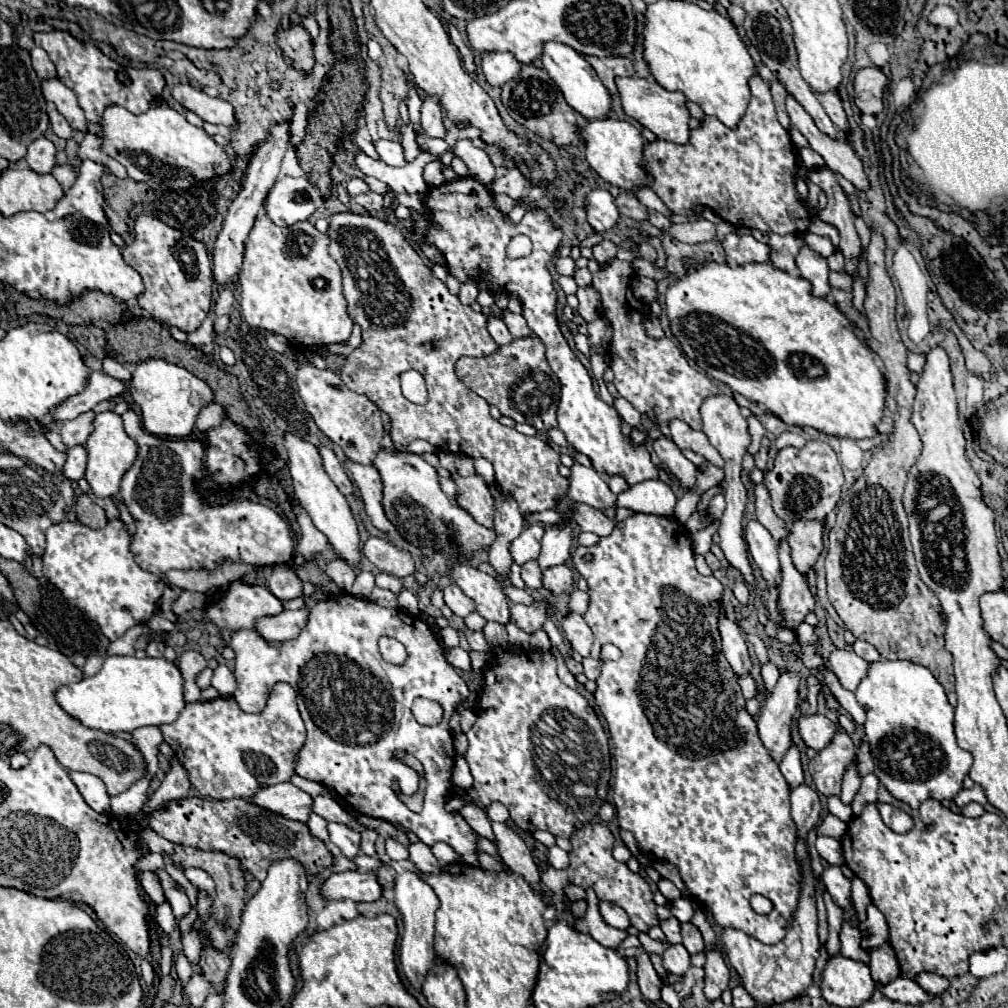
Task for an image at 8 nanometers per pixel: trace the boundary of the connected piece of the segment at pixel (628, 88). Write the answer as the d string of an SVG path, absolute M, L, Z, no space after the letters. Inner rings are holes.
M618 77L616 85L618 85L618 91L620 91L620 101L622 101L626 115L636 119L642 127L650 129L658 139L682 143L682 145L688 143L688 139L690 139L690 127L688 127L690 113L688 113L688 107L686 107L688 99L682 93L666 91L654 79L650 83L648 79L640 79L640 77Z

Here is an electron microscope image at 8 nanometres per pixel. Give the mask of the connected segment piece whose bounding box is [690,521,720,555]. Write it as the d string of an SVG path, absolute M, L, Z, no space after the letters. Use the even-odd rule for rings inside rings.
M714 521L714 525L710 525L710 529L704 529L702 533L694 533L690 539L692 539L692 549L694 549L694 555L706 555L710 551L710 545L712 545L712 535L718 531L718 521Z

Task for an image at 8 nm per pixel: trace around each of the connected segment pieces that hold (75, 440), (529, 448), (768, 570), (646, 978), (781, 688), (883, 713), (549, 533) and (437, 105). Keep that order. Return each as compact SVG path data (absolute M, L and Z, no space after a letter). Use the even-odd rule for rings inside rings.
M88 411L88 413L82 413L78 415L76 419L72 421L66 421L62 423L60 427L60 435L62 435L62 441L68 445L68 447L74 447L74 445L82 445L86 443L86 439L90 437L90 433L94 431L94 411Z
M336 213L330 219L330 255L338 261L344 277L344 297L348 301L350 317L362 327L362 345L346 357L346 365L340 371L342 381L356 393L372 399L378 409L392 417L392 441L394 445L410 445L416 439L424 439L440 449L484 457L494 465L496 485L504 495L518 503L522 513L546 511L556 507L556 497L568 491L570 481L558 473L560 453L556 453L546 441L526 437L516 429L504 427L500 421L492 419L486 399L480 399L470 391L454 373L454 363L464 357L488 357L498 349L498 343L490 337L486 329L486 315L478 315L470 307L464 307L456 295L452 295L442 281L432 277L426 261L414 251L414 247L404 237L402 229L378 219L374 215L354 215ZM408 369L416 369L426 379L430 401L426 405L410 403L400 391L400 375Z
M752 521L746 527L746 541L748 541L748 551L754 557L754 563L762 571L766 587L768 589L780 587L782 573L776 553L776 541L772 539L772 535L758 521Z
M642 953L636 957L638 961L638 985L640 985L640 991L642 991L642 997L650 1003L656 1003L660 999L660 979L650 963L650 957L648 953Z
M782 669L780 679L766 697L766 703L758 717L760 739L778 763L782 761L792 741L790 725L798 711L798 687L800 675L790 669Z
M878 661L870 665L868 675L860 681L856 689L856 699L864 707L866 719L866 737L874 755L874 773L880 783L894 793L896 799L908 803L916 809L926 799L954 799L962 791L962 781L970 771L972 755L958 747L954 735L954 707L948 703L948 697L942 685L934 679L934 675L912 661Z
M562 515L562 521L558 525L552 525L546 529L542 537L542 551L538 557L538 563L542 565L542 569L570 561L572 531L574 531L572 521L566 515Z
M426 95L422 103L422 129L428 137L446 137L446 127L442 123L442 103L436 95Z

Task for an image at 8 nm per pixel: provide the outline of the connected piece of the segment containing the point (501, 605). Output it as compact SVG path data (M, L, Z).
M456 563L448 569L456 585L474 599L476 611L488 619L506 625L510 621L510 599L492 575L478 571L468 563Z

